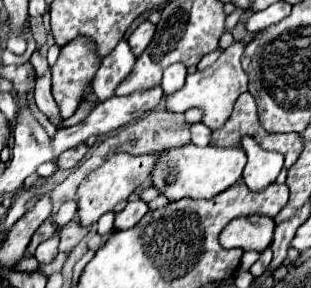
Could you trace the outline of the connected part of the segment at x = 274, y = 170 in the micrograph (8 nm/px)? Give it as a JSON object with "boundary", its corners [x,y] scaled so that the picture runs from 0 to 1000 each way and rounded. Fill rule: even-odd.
{"boundary":[[[775,476],[775,510],[794,531],[781,635],[814,663],[839,663],[859,642],[884,635],[897,594],[910,587],[904,531],[839,517],[826,490],[814,490],[814,476]]]}

